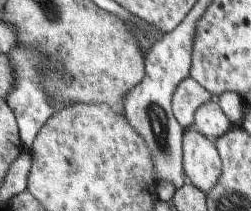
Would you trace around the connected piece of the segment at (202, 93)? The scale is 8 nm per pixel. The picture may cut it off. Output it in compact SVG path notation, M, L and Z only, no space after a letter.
M187 75L175 88L170 99L173 117L183 129L186 129L193 123L193 115L197 108L209 102L209 99L211 99L209 91Z

